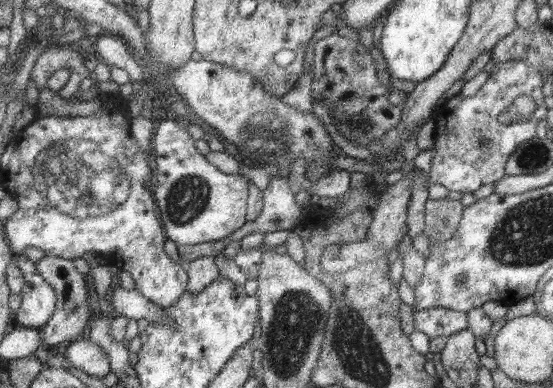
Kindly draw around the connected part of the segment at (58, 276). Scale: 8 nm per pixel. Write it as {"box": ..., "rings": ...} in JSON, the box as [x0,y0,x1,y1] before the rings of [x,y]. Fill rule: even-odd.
{"box":[36,255,93,346],"rings":[[[46,255],[36,262],[37,270],[49,284],[56,289],[56,314],[48,320],[44,327],[40,327],[40,333],[43,344],[46,346],[58,345],[61,342],[70,342],[79,340],[87,336],[89,321],[93,318],[89,311],[87,302],[87,286],[85,285],[85,276],[77,271],[73,260],[66,260],[57,256]]]}

